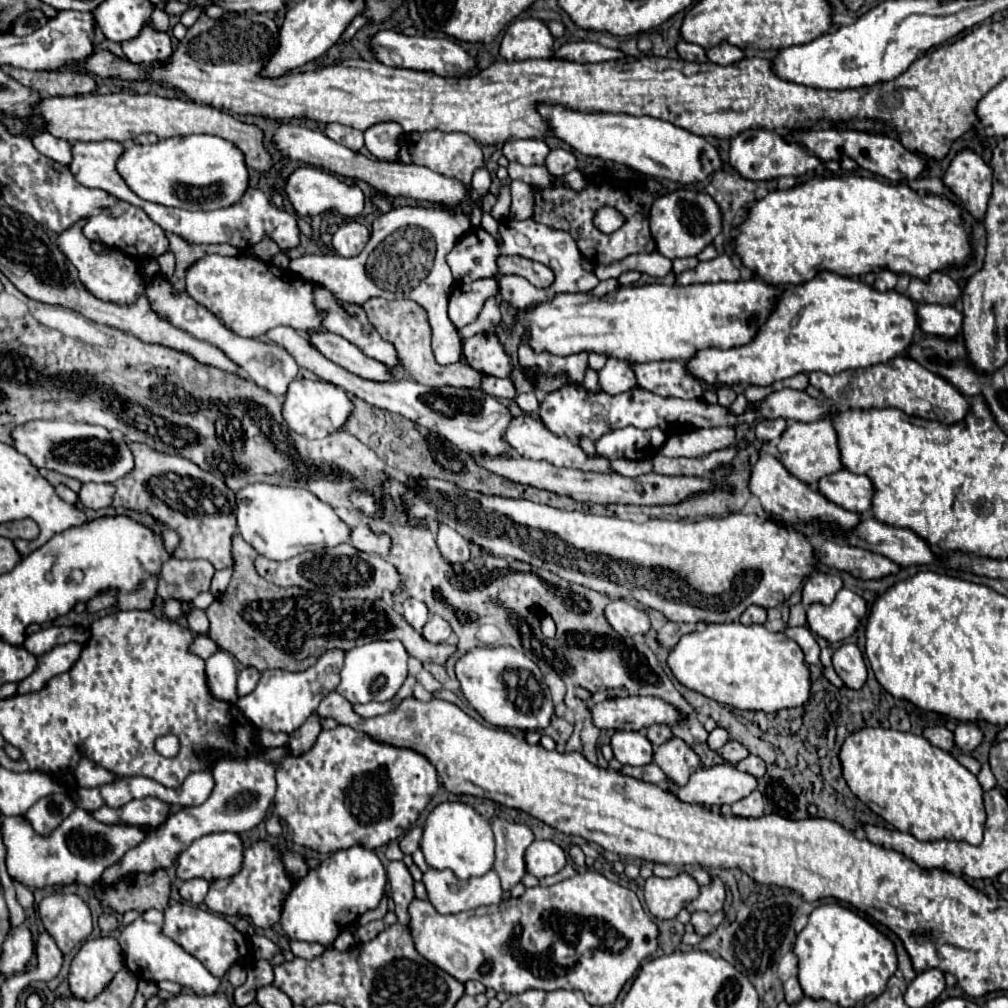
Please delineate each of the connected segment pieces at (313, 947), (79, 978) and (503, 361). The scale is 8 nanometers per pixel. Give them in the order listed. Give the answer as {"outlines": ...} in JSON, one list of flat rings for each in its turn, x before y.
{"outlines":[[[298,940,292,942,292,952,294,952,294,956,300,956,300,958,316,958,324,950,326,950,326,946,318,944,318,942,298,942]],[[116,938,88,940,72,960,68,972,68,984,74,998,96,998,118,970,124,968,122,948]],[[478,332,472,338,464,340,462,350,468,364,480,374,508,378,512,372,510,356,498,338,486,338,486,334]]]}

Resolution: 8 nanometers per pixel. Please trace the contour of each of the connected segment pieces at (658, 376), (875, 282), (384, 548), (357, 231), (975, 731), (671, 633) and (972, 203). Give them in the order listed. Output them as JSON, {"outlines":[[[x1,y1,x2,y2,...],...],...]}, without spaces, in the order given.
{"outlines":[[[644,362,630,364,636,374,638,386,656,392,660,396,678,396,678,398,700,398,702,384,694,378,684,362]],[[880,270,880,272,870,272,870,274,866,274,864,280,866,280,870,286,878,288,878,290,892,290,892,288,896,286,896,282,898,282,898,274,892,272,892,270]],[[358,524,352,528,352,546,362,550,362,552,370,552,370,554,380,554,380,556,388,556,390,554,390,546,392,540,388,534,378,534,374,530,370,530,370,526,366,524]],[[358,222,342,224,332,238,332,246,340,256,358,256,370,238,370,230]],[[958,724,954,730,954,744,962,752,972,752,982,742,982,732,976,724]],[[666,622,660,630,656,630,656,642,664,648,674,648,680,636,690,634,696,630,696,624,678,624,678,622]],[[974,152,956,154,944,174,944,186,956,196,962,210,982,222,992,194,992,168]]]}

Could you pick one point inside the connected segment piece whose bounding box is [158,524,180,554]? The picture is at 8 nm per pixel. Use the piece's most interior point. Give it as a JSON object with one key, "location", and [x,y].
{"location":[171,540]}

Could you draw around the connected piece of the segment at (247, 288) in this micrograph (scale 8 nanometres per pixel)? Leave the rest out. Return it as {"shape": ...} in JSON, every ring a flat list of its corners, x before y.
{"shape":[[204,256,194,262,186,274,186,292,198,304,212,310,236,334,248,338,264,336,266,330,274,326,290,326,302,334,320,330,324,312,314,306,312,290,314,284,298,278,298,274,290,274,290,270,280,270,274,264,248,256]]}

